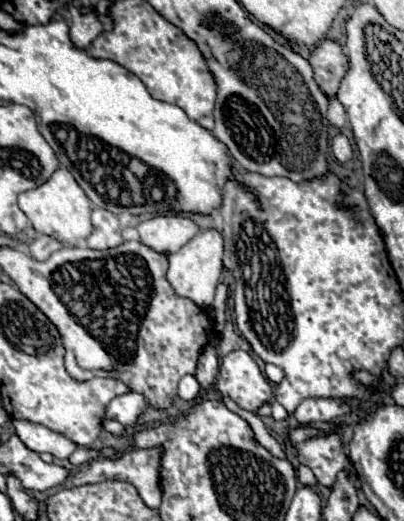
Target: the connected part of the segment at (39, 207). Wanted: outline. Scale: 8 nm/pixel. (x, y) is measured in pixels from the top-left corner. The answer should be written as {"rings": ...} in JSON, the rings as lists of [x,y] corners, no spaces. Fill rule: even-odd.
{"rings":[[[67,169],[55,171],[55,175],[47,183],[19,195],[19,207],[29,217],[31,225],[33,225],[33,229],[37,233],[49,235],[49,237],[53,237],[55,241],[59,241],[63,245],[73,247],[77,241],[87,239],[91,235],[91,231],[93,231],[93,225],[91,225],[91,201],[83,193],[83,189],[75,183],[73,175]]]}

